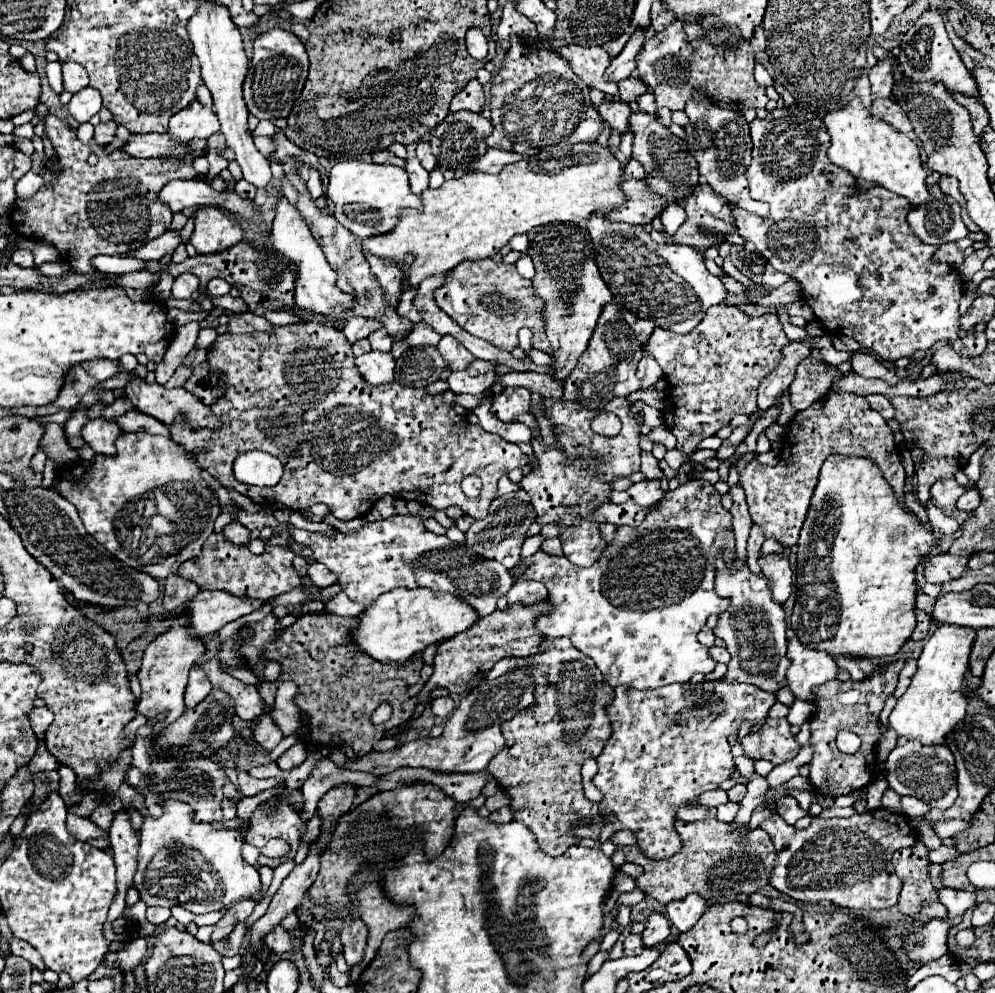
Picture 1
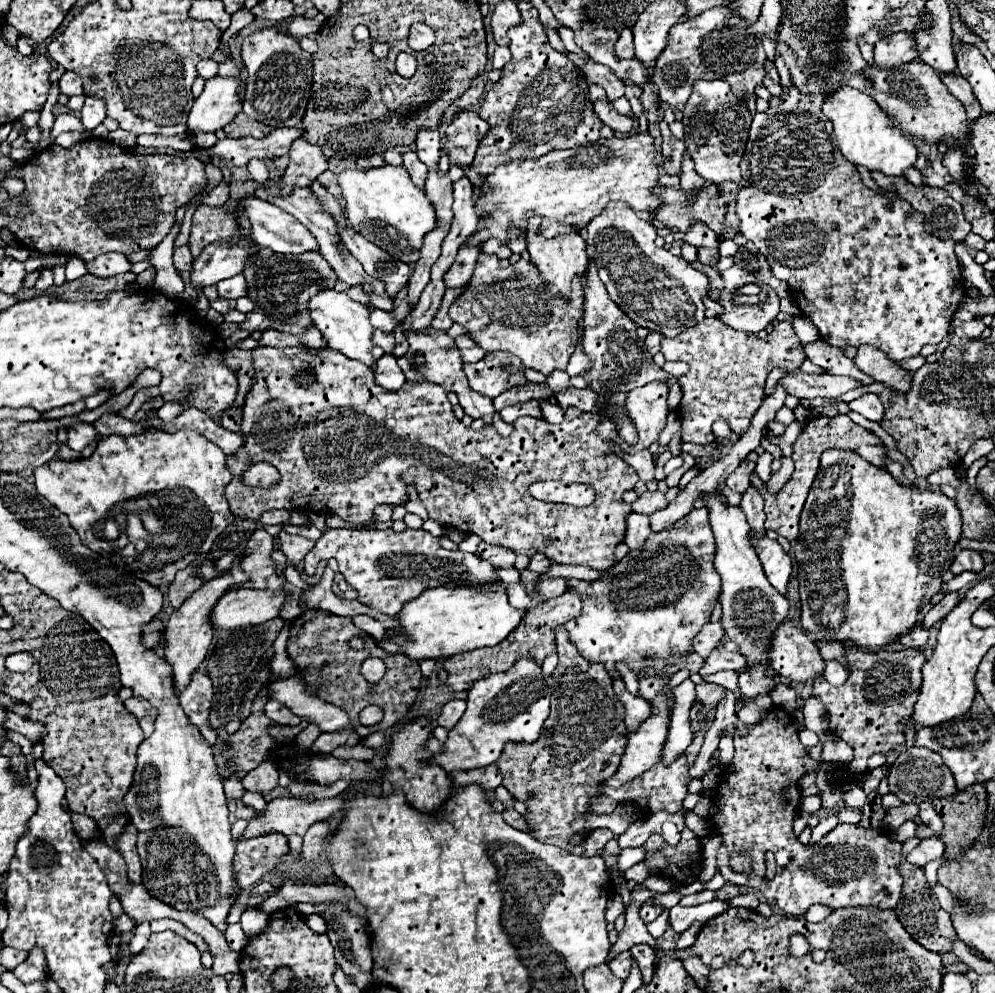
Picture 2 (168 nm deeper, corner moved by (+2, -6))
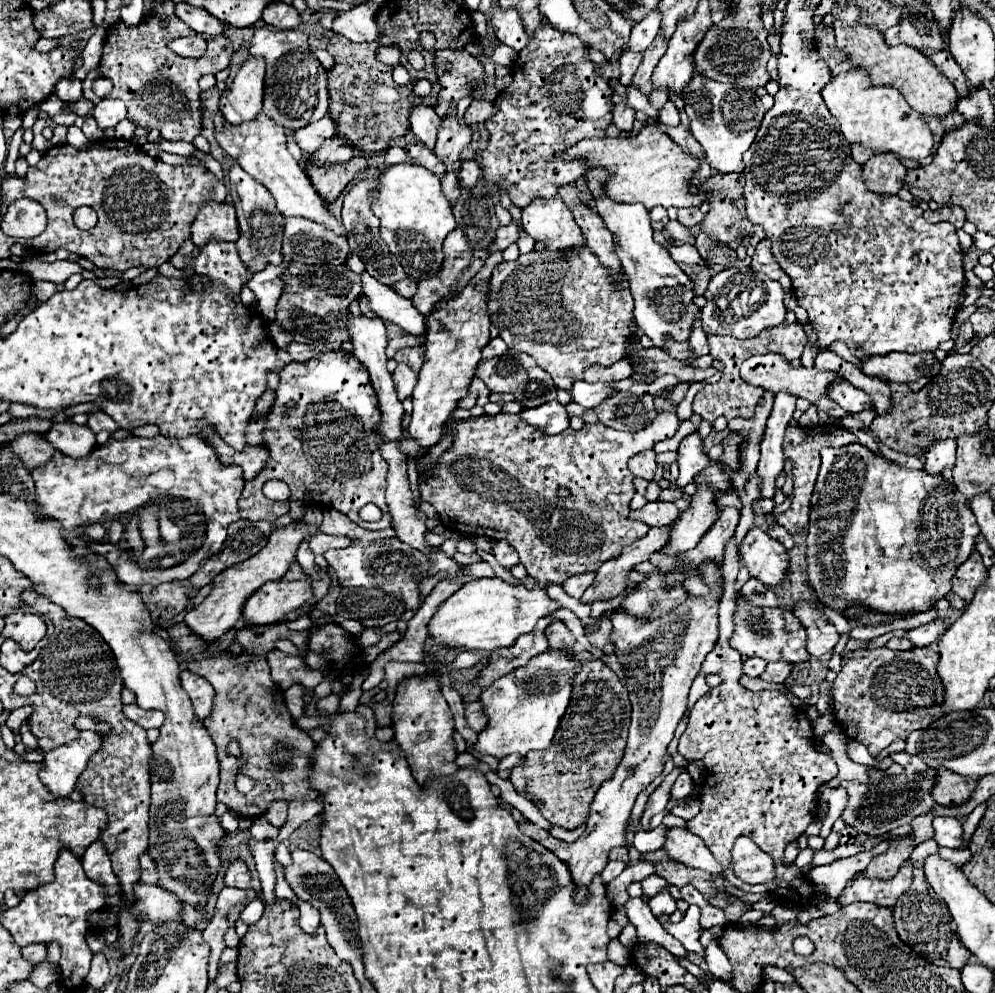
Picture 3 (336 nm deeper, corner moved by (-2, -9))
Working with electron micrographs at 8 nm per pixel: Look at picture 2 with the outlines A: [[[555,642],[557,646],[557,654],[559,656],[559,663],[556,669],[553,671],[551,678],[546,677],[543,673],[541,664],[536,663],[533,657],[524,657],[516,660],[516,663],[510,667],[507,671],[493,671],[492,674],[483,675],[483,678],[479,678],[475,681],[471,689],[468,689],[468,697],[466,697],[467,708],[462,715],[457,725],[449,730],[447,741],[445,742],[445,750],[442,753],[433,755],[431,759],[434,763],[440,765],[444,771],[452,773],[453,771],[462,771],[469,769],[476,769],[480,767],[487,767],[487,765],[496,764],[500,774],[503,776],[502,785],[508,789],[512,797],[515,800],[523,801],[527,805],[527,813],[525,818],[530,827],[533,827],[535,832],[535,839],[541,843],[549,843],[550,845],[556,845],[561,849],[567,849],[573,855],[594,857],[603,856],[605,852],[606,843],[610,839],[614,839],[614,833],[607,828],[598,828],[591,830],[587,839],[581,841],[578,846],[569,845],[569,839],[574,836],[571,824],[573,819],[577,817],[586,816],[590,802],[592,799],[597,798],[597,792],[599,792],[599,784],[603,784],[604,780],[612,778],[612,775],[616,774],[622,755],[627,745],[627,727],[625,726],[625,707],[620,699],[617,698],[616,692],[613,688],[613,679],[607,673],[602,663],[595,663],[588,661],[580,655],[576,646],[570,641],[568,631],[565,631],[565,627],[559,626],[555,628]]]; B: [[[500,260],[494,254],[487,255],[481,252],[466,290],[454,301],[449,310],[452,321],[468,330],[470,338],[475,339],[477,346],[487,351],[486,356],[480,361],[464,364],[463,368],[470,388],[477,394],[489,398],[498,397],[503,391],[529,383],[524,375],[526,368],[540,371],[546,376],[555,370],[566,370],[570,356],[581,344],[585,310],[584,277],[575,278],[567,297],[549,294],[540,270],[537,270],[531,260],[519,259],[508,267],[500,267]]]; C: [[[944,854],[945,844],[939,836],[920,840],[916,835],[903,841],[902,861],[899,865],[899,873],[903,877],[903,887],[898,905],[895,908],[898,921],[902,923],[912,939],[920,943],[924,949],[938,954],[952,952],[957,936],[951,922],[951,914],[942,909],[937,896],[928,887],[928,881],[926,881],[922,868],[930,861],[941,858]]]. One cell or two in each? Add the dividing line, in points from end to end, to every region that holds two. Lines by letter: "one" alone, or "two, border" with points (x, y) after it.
A: two, border (550, 678), (555, 685), (549, 714), (539, 737), (533, 742), (509, 742), (496, 763)
B: two, border (487, 352), (491, 350), (506, 350), (514, 354), (527, 367)
C: two, border (921, 840), (905, 857), (909, 862), (921, 868)

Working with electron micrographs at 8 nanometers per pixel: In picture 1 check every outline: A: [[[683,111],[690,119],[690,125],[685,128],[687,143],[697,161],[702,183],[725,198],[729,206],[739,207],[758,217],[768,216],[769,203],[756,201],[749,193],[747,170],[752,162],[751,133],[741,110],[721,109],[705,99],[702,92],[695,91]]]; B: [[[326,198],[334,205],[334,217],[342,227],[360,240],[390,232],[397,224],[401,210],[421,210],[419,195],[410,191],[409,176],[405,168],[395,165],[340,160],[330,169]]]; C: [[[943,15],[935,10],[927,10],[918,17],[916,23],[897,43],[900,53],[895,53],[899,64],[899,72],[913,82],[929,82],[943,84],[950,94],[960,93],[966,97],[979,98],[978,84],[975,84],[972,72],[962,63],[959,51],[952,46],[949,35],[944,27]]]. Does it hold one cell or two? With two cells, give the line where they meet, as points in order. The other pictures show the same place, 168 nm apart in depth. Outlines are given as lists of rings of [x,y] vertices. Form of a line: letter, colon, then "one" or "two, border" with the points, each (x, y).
A: one
B: one
C: one

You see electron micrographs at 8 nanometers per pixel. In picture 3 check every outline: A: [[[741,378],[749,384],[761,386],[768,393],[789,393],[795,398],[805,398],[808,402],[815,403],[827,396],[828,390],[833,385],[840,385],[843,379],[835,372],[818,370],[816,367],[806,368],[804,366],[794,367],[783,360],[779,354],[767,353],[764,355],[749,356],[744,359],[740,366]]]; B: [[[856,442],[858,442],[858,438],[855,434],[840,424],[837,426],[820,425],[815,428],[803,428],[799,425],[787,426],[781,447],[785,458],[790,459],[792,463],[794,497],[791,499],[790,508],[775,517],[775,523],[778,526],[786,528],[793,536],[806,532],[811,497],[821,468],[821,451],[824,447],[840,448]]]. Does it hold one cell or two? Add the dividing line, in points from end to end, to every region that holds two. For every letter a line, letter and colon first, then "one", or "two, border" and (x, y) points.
A: one
B: one

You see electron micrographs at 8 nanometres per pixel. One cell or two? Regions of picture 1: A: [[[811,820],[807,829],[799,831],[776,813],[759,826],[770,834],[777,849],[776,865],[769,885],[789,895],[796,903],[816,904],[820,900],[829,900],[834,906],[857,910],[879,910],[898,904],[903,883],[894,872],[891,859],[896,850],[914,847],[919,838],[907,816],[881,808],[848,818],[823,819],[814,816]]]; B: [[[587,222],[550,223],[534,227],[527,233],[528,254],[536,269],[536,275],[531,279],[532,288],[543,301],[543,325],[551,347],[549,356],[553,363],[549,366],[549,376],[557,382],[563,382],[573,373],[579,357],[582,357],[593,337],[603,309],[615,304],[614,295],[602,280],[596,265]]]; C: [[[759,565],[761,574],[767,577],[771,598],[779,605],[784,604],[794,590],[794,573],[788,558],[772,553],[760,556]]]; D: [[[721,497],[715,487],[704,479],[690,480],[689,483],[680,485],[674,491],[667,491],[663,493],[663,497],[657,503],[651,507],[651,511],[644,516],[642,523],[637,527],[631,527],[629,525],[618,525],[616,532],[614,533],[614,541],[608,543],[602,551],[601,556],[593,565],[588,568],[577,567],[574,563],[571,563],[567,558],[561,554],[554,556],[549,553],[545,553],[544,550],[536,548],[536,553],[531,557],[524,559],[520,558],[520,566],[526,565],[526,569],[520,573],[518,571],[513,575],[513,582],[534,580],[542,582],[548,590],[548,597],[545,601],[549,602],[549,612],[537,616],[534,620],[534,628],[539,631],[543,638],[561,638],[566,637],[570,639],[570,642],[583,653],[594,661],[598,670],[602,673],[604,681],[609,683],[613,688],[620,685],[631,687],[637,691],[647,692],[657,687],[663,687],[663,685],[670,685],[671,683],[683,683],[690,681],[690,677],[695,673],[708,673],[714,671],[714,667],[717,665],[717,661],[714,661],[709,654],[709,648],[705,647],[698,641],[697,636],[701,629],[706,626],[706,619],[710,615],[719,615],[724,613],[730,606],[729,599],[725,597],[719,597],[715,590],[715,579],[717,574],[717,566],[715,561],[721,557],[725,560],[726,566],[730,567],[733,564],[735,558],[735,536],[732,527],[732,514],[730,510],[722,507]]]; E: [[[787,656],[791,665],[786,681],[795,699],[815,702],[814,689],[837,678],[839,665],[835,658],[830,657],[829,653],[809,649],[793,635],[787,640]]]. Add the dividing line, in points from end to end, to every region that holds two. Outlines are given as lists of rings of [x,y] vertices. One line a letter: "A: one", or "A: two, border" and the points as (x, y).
A: one
B: one
C: one
D: one
E: one

